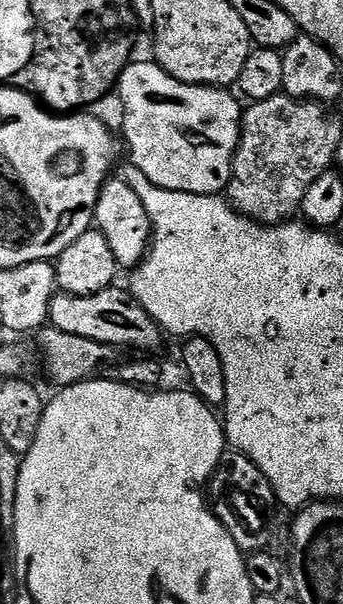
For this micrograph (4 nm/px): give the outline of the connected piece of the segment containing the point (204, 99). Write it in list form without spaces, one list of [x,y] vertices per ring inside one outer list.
[[[133,60],[122,72],[118,95],[124,105],[124,138],[132,153],[131,165],[138,167],[156,186],[174,192],[219,195],[232,179],[232,161],[240,143],[241,99],[228,88],[191,86],[167,74],[155,61]]]

